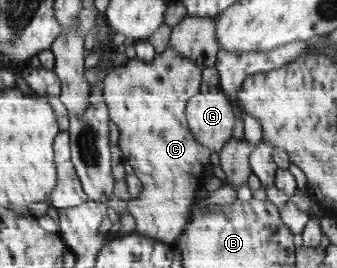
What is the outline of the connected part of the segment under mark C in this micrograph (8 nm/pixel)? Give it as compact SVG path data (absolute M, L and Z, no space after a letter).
M168 46L165 52L155 56L151 64L135 57L125 65L109 70L102 82L110 118L120 132L118 146L123 152L123 159L131 165L134 173L143 183L141 196L126 201L126 210L137 224L135 234L172 245L182 238L183 230L193 218L195 194L203 183L204 169L210 165L213 152L195 139L186 114L190 99L198 92L201 93L201 84L203 84L201 72L203 72L201 65Z

